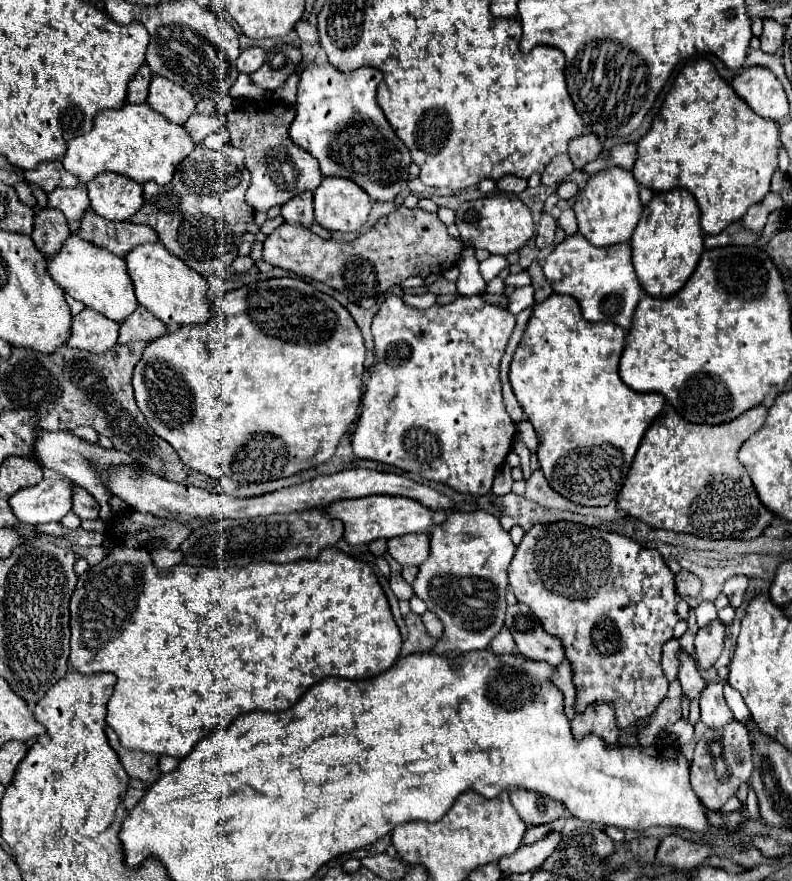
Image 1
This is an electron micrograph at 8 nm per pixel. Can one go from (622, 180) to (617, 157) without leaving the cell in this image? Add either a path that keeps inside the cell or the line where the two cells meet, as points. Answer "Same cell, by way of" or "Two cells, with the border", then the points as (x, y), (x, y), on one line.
Two cells, with the border (590, 176), (613, 167), (620, 167), (631, 172)

